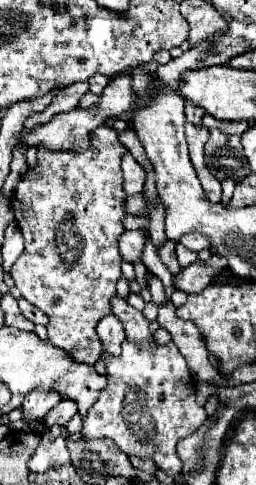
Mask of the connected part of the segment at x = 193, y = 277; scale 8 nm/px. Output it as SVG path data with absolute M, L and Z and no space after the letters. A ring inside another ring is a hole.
M212 254L208 262L196 260L190 266L182 268L178 276L174 276L174 286L184 292L198 292L202 286L208 286L208 282L214 278L216 270L226 268L226 260L218 254Z

